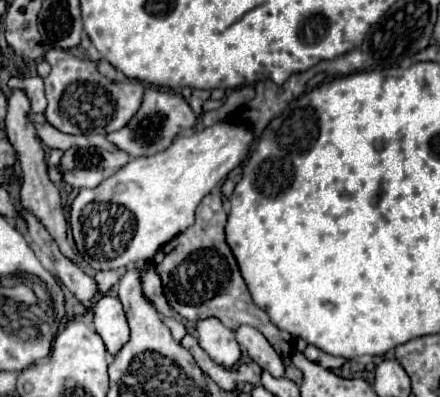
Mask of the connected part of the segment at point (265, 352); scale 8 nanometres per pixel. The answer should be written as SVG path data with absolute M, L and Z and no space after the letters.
M240 326L236 330L238 344L248 352L248 356L260 364L262 370L268 370L272 376L284 376L284 364L282 358L274 352L270 342L258 332L254 326Z

